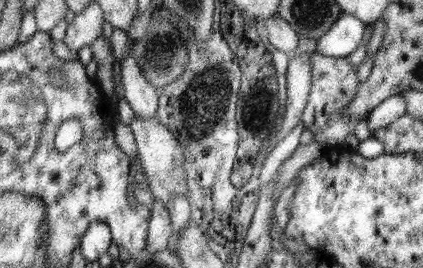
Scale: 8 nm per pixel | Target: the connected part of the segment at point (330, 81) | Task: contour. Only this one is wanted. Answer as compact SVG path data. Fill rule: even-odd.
M317 52L310 54L311 67L313 67L313 78L311 78L311 89L308 103L302 114L304 128L314 134L314 139L322 142L329 149L335 149L339 144L345 143L347 136L354 134L359 119L344 115L353 97L359 89L359 76L357 67L354 67L348 57L329 57Z

